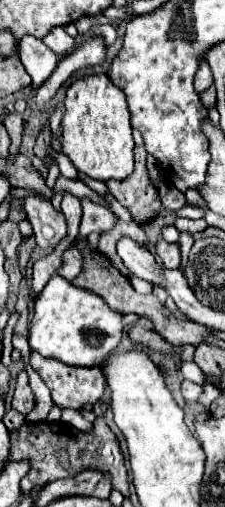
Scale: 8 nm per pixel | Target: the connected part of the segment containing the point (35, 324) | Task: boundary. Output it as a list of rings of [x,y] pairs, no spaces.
[[[54,275],[34,303],[34,317],[30,323],[28,343],[30,343],[30,349],[40,353],[42,357],[52,357],[62,363],[78,365],[78,367],[94,367],[94,365],[100,365],[104,361],[104,355],[110,355],[120,343],[120,337],[122,337],[120,319],[122,315],[108,309],[108,305],[102,299],[98,299],[98,295],[78,289],[72,283],[68,283],[64,277]]]

